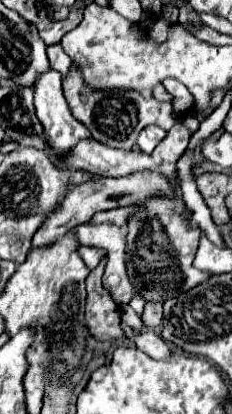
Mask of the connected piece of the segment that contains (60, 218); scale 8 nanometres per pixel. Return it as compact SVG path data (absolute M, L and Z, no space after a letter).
M135 172L135 176L125 176L125 178L93 178L85 184L79 184L75 188L71 188L65 198L61 200L61 204L55 208L55 212L51 210L45 218L45 222L41 224L41 228L35 232L33 236L33 248L37 246L45 246L55 242L55 238L59 238L61 234L65 234L67 230L85 224L91 220L91 216L95 212L101 210L113 210L113 208L123 208L129 206L133 202L141 202L145 200L145 196L155 196L155 194L171 194L173 186L165 176L159 176L157 172Z

